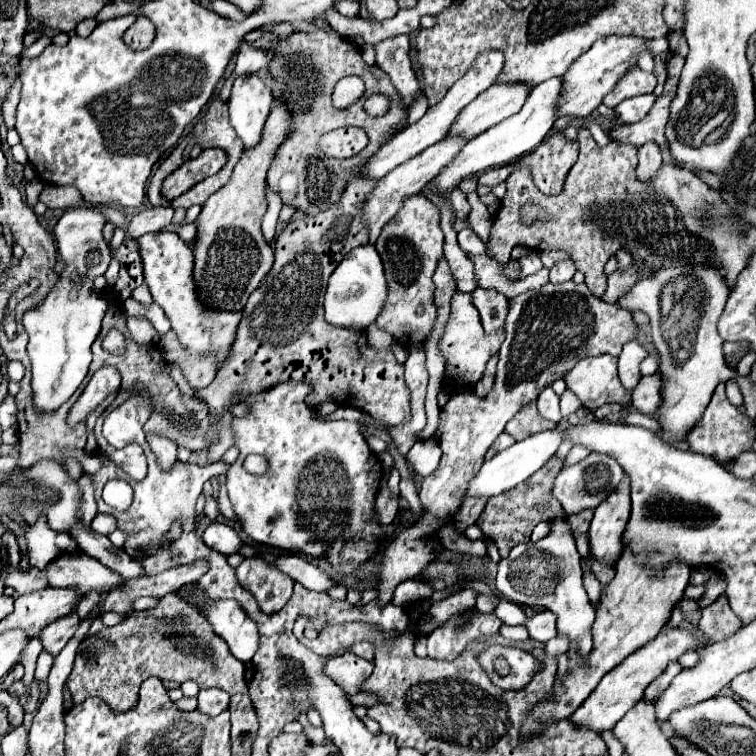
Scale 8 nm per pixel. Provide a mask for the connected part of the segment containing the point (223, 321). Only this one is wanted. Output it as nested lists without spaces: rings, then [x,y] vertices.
[[[159,231],[159,233],[145,233],[145,235],[137,237],[137,243],[139,243],[141,259],[143,259],[145,285],[149,287],[153,301],[169,317],[171,327],[177,333],[181,345],[197,355],[217,351],[219,361],[223,361],[231,347],[235,327],[241,321],[241,313],[239,311],[223,313],[223,311],[203,309],[203,305],[199,303],[197,295],[195,295],[195,285],[191,279],[191,267],[193,267],[191,247],[181,237],[175,237],[175,233]]]

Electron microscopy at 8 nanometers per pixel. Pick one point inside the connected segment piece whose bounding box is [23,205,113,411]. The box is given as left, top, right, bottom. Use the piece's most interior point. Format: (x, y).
(61, 331)

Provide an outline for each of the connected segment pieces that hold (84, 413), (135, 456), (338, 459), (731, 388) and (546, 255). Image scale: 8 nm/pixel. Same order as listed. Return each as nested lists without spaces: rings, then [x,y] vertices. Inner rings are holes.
[[[101,367],[91,381],[87,383],[87,387],[83,389],[81,397],[77,399],[77,403],[71,407],[69,415],[67,415],[67,425],[77,425],[81,421],[85,421],[111,393],[115,393],[119,389],[119,373],[115,371],[115,367]]]
[[[135,445],[135,453],[129,453],[129,449],[123,449],[123,451],[109,449],[109,459],[115,461],[119,467],[123,467],[123,471],[127,475],[131,475],[133,479],[143,479],[145,473],[147,473],[145,453],[143,453],[143,449],[139,445]]]
[[[283,383],[271,391],[253,395],[251,399],[243,399],[251,413],[245,419],[233,421],[239,457],[227,471],[225,485],[229,491],[229,501],[243,525],[243,531],[255,543],[287,551],[293,549],[311,557],[325,557],[331,561],[337,573],[353,573],[373,555],[375,545],[389,537],[395,529],[393,525],[375,527],[373,507],[379,483],[383,479],[383,467],[377,463],[375,453],[371,453],[369,445],[361,437],[359,425],[355,421],[323,423],[311,417],[313,411],[305,405],[307,391],[311,391],[309,383]],[[249,453],[263,455],[269,461],[265,475],[251,475],[243,469],[243,459]],[[283,481],[289,481],[289,489],[277,489]]]
[[[730,379],[726,382],[725,392],[729,401],[736,407],[739,407],[741,413],[747,416],[741,390],[738,384],[733,379]]]
[[[541,251],[539,253],[539,259],[541,259],[541,263],[549,269],[551,265],[555,265],[555,261],[559,261],[559,259],[565,259],[565,257],[569,257],[567,253],[561,253],[561,251]]]

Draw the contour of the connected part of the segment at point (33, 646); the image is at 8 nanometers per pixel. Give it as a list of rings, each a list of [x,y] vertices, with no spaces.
[[[39,635],[32,638],[27,647],[23,651],[21,656],[21,663],[24,666],[25,673],[22,681],[28,685],[34,680],[34,672],[36,668],[36,662],[39,654],[41,653],[43,647]]]

